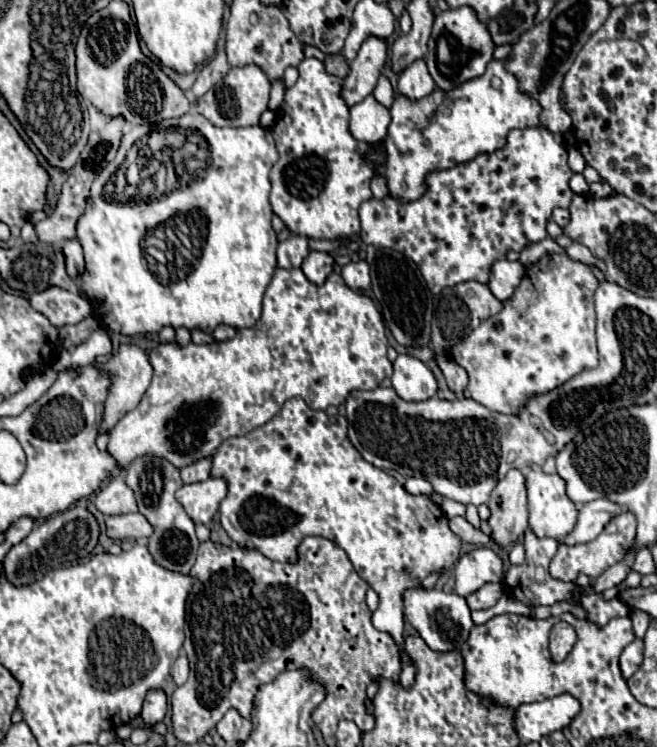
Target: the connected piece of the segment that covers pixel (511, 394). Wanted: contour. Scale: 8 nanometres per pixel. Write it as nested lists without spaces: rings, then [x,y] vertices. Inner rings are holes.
[[[545,255],[533,263],[515,297],[505,301],[503,311],[483,321],[463,343],[451,349],[451,359],[457,361],[469,373],[469,385],[465,395],[491,411],[503,415],[519,415],[527,401],[537,395],[551,393],[585,369],[597,367],[597,339],[595,339],[595,305],[593,293],[599,281],[593,271],[567,255]]]

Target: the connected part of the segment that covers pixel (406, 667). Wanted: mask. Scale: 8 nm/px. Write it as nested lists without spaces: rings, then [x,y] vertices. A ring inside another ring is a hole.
[[[401,653],[401,661],[403,661],[403,673],[399,683],[401,685],[411,685],[411,681],[415,679],[415,665],[411,665],[411,661],[407,661],[407,655]]]

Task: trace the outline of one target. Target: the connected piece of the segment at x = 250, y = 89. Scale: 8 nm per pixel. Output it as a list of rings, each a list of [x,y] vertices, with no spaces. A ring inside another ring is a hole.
[[[245,65],[245,67],[231,67],[225,79],[221,81],[223,87],[213,87],[209,89],[203,97],[195,101],[197,113],[205,115],[213,125],[223,125],[223,127],[247,127],[247,125],[257,125],[261,113],[269,105],[269,91],[271,91],[271,81],[267,79],[265,71],[257,65]]]

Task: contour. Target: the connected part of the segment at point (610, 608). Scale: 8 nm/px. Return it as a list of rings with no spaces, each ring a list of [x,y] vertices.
[[[599,593],[583,595],[581,597],[581,605],[589,611],[589,621],[593,621],[597,625],[605,625],[613,617],[629,615],[629,607],[625,603],[621,603],[619,599],[605,601]]]

